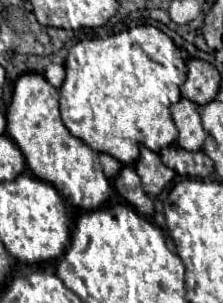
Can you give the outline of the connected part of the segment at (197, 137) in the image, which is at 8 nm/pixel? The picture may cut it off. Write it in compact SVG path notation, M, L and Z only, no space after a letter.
M182 98L178 104L172 106L172 116L180 132L178 144L192 152L200 150L206 140L206 132L200 122L200 106Z

